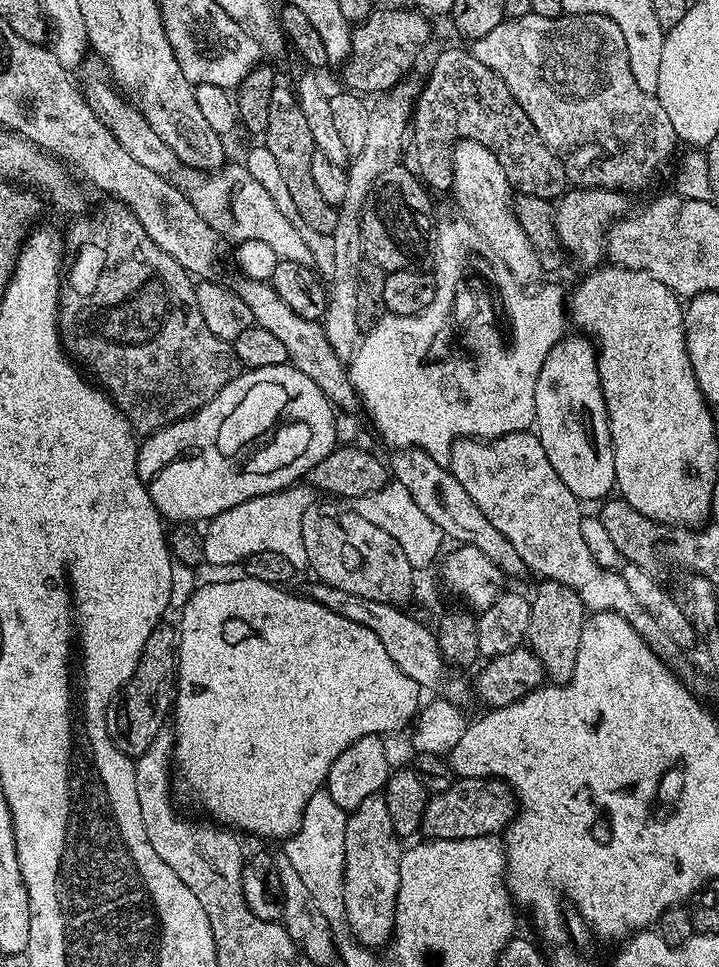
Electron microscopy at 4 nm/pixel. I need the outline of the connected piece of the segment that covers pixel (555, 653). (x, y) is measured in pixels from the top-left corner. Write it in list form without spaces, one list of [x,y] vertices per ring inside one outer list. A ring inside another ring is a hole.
[[[541,579],[539,583],[536,593],[531,593],[530,596],[532,613],[526,644],[542,662],[545,677],[553,685],[569,684],[578,658],[578,642],[582,642],[586,609],[582,598],[578,598],[578,594],[570,590],[570,586],[546,579]]]

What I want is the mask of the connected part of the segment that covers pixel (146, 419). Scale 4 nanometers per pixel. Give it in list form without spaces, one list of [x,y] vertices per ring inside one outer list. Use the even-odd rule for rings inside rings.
[[[108,202],[108,205],[100,212],[100,220],[96,216],[88,215],[81,215],[77,219],[81,220],[73,226],[68,240],[66,236],[67,251],[69,248],[70,251],[76,253],[72,256],[72,265],[69,268],[67,265],[66,271],[63,273],[60,286],[60,339],[64,345],[64,351],[68,353],[69,357],[77,365],[83,366],[87,375],[103,388],[118,405],[121,414],[128,419],[128,425],[132,428],[133,433],[151,434],[158,431],[159,428],[166,427],[167,424],[173,424],[175,420],[183,420],[184,417],[197,412],[202,406],[206,406],[206,402],[215,398],[218,390],[222,390],[222,386],[226,386],[232,379],[240,375],[242,365],[236,356],[233,345],[229,341],[210,334],[206,322],[202,322],[202,310],[198,310],[196,284],[193,277],[181,264],[174,262],[174,258],[170,258],[170,254],[166,254],[166,250],[162,250],[162,246],[154,243],[150,234],[146,234],[146,230],[142,230],[142,222],[138,222],[138,218],[134,218],[134,214],[126,205],[119,202]]]

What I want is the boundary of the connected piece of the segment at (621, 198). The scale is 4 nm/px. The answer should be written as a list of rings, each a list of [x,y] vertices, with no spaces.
[[[569,187],[554,208],[554,230],[565,253],[583,270],[592,270],[605,259],[606,233],[610,222],[615,222],[629,211],[629,197],[615,188]]]

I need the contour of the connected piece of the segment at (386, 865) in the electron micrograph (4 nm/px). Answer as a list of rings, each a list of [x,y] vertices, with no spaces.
[[[380,792],[370,794],[362,806],[348,812],[344,839],[344,918],[347,931],[362,945],[387,945],[395,933],[402,865],[400,844],[401,837],[396,835],[394,822],[390,822],[390,810],[386,810],[386,802]]]

